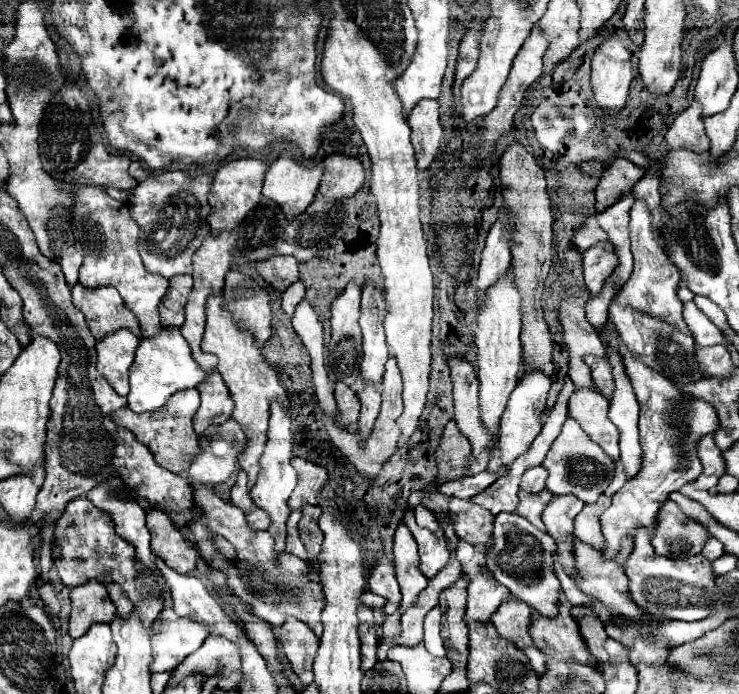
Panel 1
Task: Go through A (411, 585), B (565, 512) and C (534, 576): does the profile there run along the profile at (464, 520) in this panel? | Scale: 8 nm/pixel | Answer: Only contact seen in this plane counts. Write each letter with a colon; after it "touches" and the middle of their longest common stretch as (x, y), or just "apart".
A: apart
B: apart
C: touches (490, 533)

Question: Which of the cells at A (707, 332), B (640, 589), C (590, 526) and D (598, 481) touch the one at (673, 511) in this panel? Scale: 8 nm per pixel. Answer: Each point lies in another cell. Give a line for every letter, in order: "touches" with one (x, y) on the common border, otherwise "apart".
A: apart
B: touches (666, 556)
C: apart
D: apart

